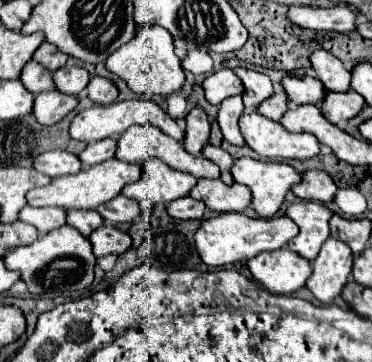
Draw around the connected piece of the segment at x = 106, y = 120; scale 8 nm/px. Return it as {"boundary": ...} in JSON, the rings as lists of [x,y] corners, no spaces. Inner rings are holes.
{"boundary":[[[124,100],[124,102],[112,102],[112,104],[106,104],[106,106],[92,106],[88,110],[82,110],[74,116],[74,120],[70,124],[70,136],[74,140],[98,142],[98,140],[104,140],[104,138],[118,138],[124,130],[128,130],[134,124],[156,126],[178,142],[184,138],[184,130],[176,124],[176,120],[170,118],[158,104],[154,104],[150,100]]]}

